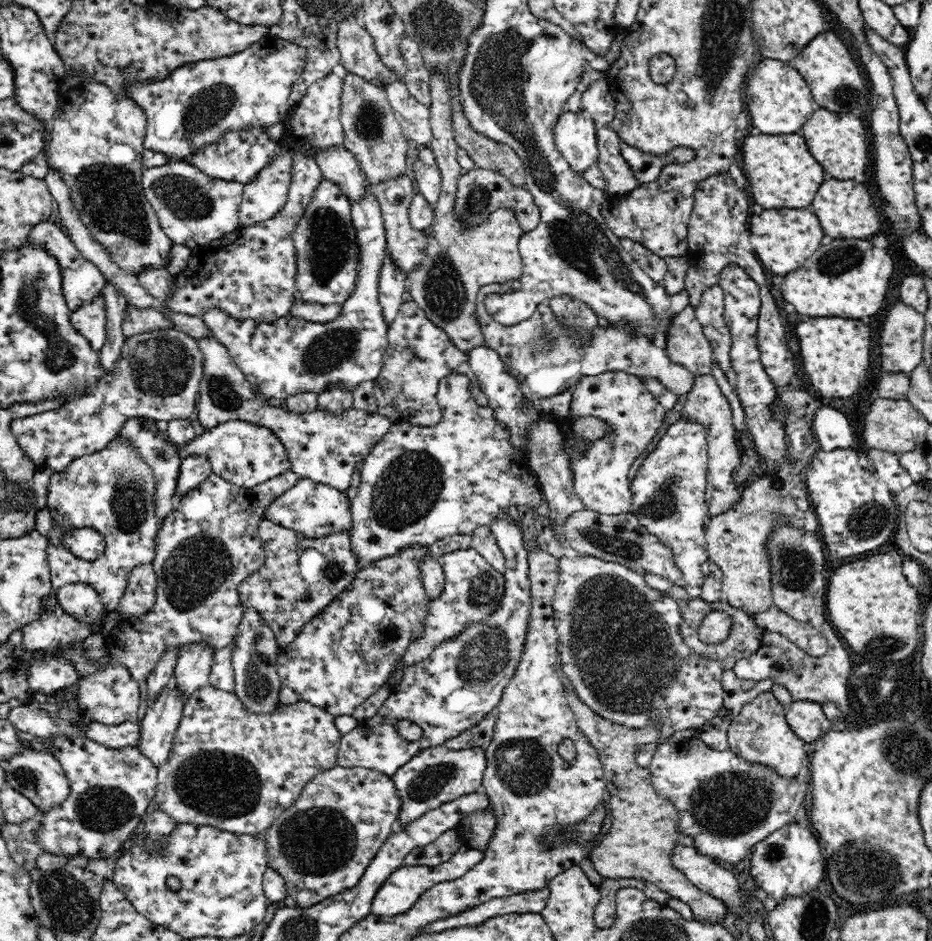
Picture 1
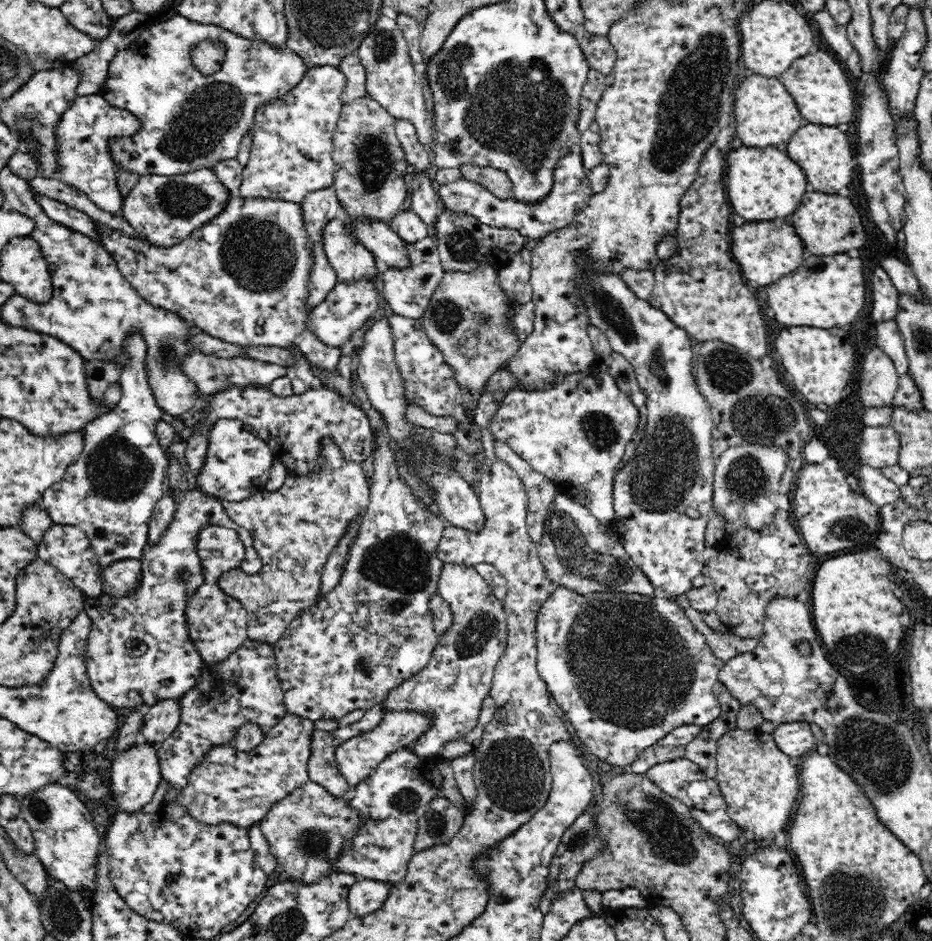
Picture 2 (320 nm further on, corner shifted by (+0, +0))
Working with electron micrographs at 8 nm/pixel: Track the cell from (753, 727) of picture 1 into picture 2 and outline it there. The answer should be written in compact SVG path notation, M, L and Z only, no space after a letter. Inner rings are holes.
M736 726L717 743L717 775L714 779L722 789L735 823L752 832L756 842L768 842L776 836L776 832L785 828L784 824L796 810L794 804L801 791L798 770L775 742L773 734L764 734L760 728L740 730Z

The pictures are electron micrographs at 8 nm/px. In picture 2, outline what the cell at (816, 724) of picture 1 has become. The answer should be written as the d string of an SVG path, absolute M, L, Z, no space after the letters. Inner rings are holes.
M798 720L778 724L773 732L773 737L778 747L792 758L797 756L803 759L816 748L816 742L808 721Z

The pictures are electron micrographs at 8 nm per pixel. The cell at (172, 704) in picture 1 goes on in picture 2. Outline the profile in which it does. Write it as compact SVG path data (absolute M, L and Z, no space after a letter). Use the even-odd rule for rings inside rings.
M139 740L132 748L122 750L116 755L111 764L111 780L113 781L116 805L119 812L140 811L146 804L150 803L153 794L163 779L158 762L158 747Z

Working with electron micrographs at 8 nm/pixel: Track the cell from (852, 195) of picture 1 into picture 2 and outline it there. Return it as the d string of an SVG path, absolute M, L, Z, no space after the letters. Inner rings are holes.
M808 190L791 216L792 224L796 224L796 232L800 232L799 236L804 240L804 248L808 253L820 252L820 256L832 256L832 252L847 254L848 250L858 249L864 244L860 214L852 206L850 198Z

